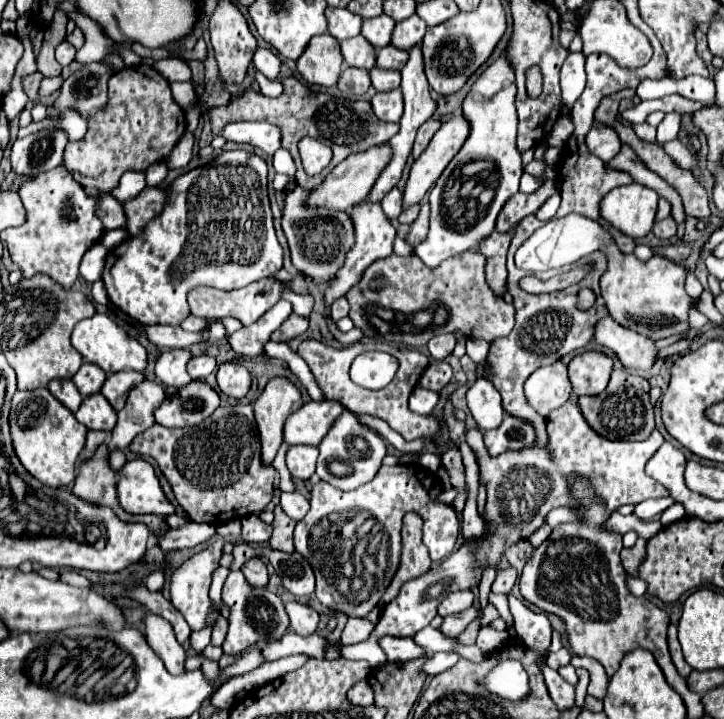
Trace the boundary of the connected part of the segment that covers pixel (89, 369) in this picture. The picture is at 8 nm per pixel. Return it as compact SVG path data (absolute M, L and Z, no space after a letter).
M85 362L85 364L77 370L77 374L73 376L73 382L75 382L75 386L81 390L81 396L91 396L91 394L95 394L95 392L101 390L105 378L107 378L107 376L105 376L103 370L99 370L99 366Z

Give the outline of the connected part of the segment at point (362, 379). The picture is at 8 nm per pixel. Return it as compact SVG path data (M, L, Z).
M363 352L351 364L351 380L363 388L379 390L395 377L399 363L390 354Z

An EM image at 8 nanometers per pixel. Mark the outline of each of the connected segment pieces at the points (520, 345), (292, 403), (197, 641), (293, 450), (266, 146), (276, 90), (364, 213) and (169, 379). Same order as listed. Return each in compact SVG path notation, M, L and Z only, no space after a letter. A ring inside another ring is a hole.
M529 214L527 218L523 218L517 226L517 232L513 236L513 242L509 246L509 254L507 254L507 270L509 270L509 292L513 296L513 306L515 306L515 328L511 330L511 334L507 338L497 338L495 342L491 342L491 350L487 360L491 362L491 366L495 366L495 378L491 378L493 386L499 390L501 398L503 398L503 408L507 414L513 414L517 418L535 422L537 434L539 434L539 442L537 444L547 444L547 432L545 432L545 418L539 416L535 410L531 410L531 406L527 404L525 392L523 392L523 384L529 378L531 372L535 372L539 366L551 364L555 360L561 360L565 354L571 354L575 350L581 350L595 332L595 324L607 314L605 302L599 294L599 278L603 276L603 272L607 270L607 254L603 250L597 250L595 254L591 254L589 258L581 260L579 264L585 262L593 262L593 270L589 272L589 276L585 276L579 284L573 284L571 288L565 290L557 290L551 294L529 294L525 290L521 290L517 286L519 278L523 278L523 270L519 270L513 262L513 256L517 252L517 248L541 226L541 222L537 220L535 214ZM581 288L591 288L597 294L595 304L589 310L581 310L577 304L577 294Z
M283 376L271 378L261 396L253 402L255 420L261 436L263 462L273 462L279 446L283 444L283 424L289 414L301 408L301 404L303 402L299 388Z
M199 630L199 632L193 632L191 634L191 638L189 638L189 644L191 644L191 650L195 650L195 652L201 652L207 644L209 644L209 640L211 640L211 634L209 634L209 630Z
M289 446L287 450L287 468L293 478L309 480L315 472L315 460L317 460L317 448L315 446Z
M235 122L223 130L227 140L247 142L265 154L273 156L281 148L281 132L273 124L259 124L259 122Z
M261 76L261 80L257 80L257 82L261 86L261 94L269 94L269 96L279 96L281 94L281 82L279 80L271 82L271 80Z
M363 200L363 202L355 204L349 214L351 214L351 220L353 220L353 226L355 226L355 246L349 250L343 268L339 270L339 274L335 276L335 280L329 284L329 290L327 290L327 294L325 294L327 306L329 306L331 302L335 302L337 298L345 296L347 290L353 288L353 286L361 280L365 268L369 268L375 260L381 260L381 258L391 256L391 252L393 252L395 228L393 228L393 224L387 220L387 216L383 214L379 202Z
M169 350L163 352L155 364L155 376L167 386L183 388L191 382L191 376L187 374L187 362L191 358L189 350Z

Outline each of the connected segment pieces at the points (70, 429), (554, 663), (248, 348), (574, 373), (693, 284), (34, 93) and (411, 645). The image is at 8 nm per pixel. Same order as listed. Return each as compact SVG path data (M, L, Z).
M47 388L17 392L13 396L9 424L15 452L31 476L55 488L67 486L75 480L75 464L85 448L87 428L79 424L75 414L53 398Z
M561 648L561 650L551 652L551 654L547 656L547 666L557 670L557 668L561 668L561 666L567 666L569 660L571 660L571 652L569 652L567 648Z
M279 300L267 314L263 314L257 322L251 326L243 326L241 330L233 332L227 342L233 348L233 352L239 352L239 356L253 358L263 352L263 344L269 340L269 336L287 320L291 314L291 304L287 300Z
M579 352L569 362L569 380L575 396L595 396L607 388L613 360L603 352Z
M689 272L689 274L687 274L685 290L687 290L687 294L689 294L689 298L691 298L691 300L697 300L697 298L701 296L701 292L703 292L703 286L701 286L701 282L693 276L693 272Z
M33 72L33 74L23 78L23 90L25 90L29 102L37 102L39 100L39 84L41 84L41 80L43 80L41 72Z
M383 636L379 640L379 646L387 654L389 662L407 662L411 658L423 656L425 650L419 648L411 638L395 638L395 636Z

